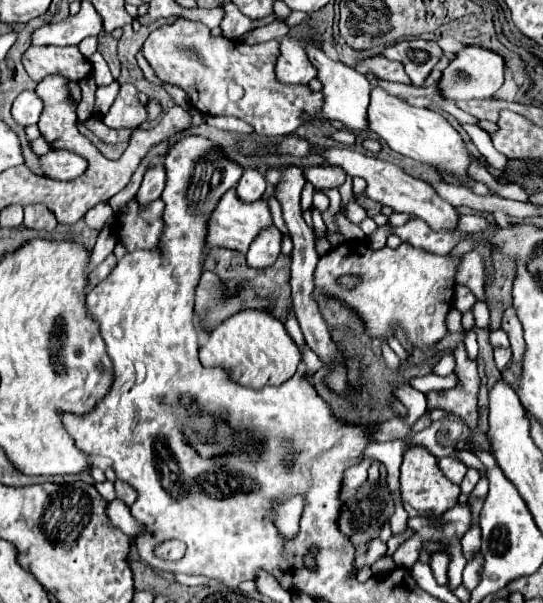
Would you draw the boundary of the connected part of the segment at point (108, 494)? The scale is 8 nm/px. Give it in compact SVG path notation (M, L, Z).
M105 481L103 483L96 483L95 488L107 502L111 502L114 499L116 499L114 483L110 481Z

